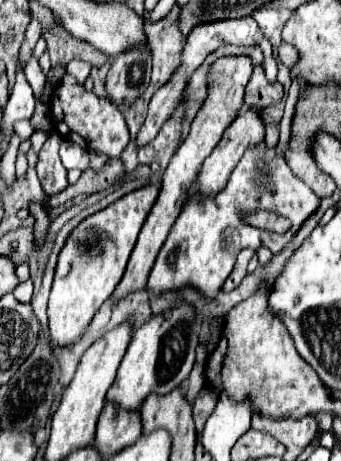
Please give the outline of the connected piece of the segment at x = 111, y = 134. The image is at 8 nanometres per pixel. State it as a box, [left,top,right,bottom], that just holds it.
[56,73,130,157]

